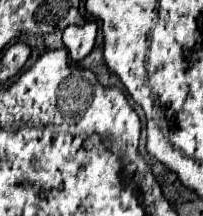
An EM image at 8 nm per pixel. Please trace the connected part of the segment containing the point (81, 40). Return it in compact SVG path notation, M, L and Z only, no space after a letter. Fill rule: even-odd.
M86 22L84 26L70 26L64 30L64 46L74 62L86 58L94 48L96 40L96 22Z

